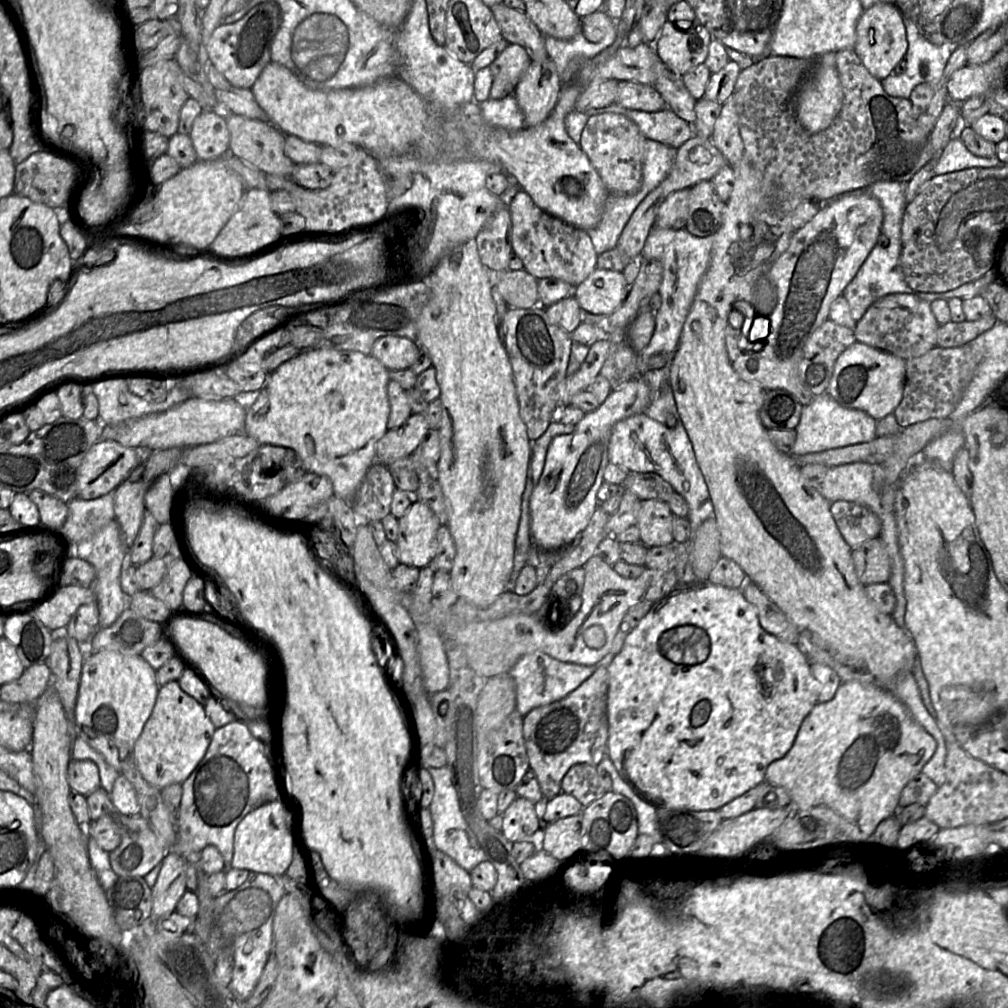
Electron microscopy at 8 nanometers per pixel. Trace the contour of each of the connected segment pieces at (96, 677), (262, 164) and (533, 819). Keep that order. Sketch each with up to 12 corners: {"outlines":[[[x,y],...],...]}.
{"outlines":[[[87,653],[77,735],[120,771],[152,713],[141,655]],[[226,114],[229,154],[291,178],[286,135],[269,121]],[[517,797],[502,814],[512,843],[540,838],[535,804]]]}

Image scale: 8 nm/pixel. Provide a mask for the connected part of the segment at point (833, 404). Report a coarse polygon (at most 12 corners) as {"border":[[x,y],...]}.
{"border":[[825,392],[803,406],[792,455],[871,442],[877,421]]}

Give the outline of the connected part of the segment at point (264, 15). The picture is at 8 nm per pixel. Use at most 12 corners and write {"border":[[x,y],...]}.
{"border":[[274,1],[232,24],[208,44],[215,68],[251,89],[271,61],[281,24]]}

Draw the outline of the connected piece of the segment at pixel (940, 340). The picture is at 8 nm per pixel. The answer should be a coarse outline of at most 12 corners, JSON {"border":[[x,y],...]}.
{"border":[[994,314],[940,325],[937,346],[963,346],[991,329]]}

